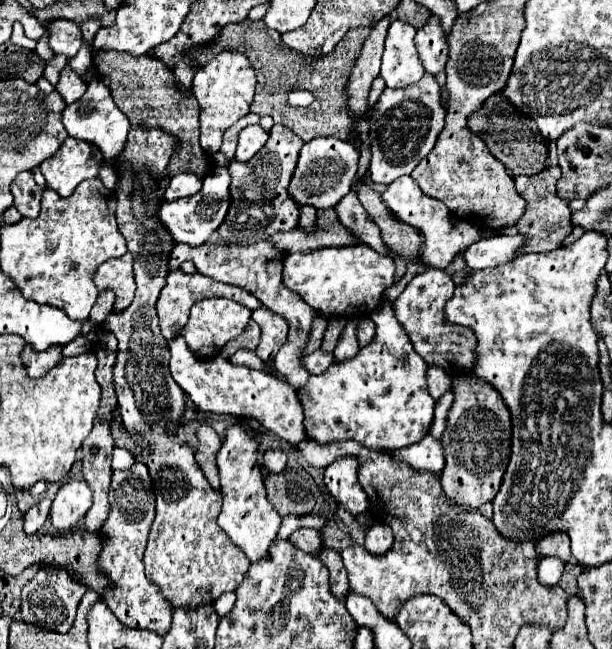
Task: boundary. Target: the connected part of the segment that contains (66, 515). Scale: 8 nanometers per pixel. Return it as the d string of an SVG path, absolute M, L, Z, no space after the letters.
M69 481L61 485L53 505L49 519L55 529L69 531L81 523L85 513L91 509L91 489L85 481Z

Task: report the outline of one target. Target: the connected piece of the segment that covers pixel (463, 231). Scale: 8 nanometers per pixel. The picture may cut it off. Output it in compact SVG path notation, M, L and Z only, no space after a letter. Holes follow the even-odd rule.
M399 177L391 185L387 185L387 189L381 193L381 199L383 199L385 209L389 209L389 213L393 217L397 217L399 221L403 221L407 225L413 225L419 231L419 235L423 237L421 259L427 267L445 271L449 265L447 273L455 273L457 269L469 269L463 261L463 255L459 255L459 253L463 253L471 243L481 239L481 229L477 229L475 225L471 225L463 219L453 217L443 201L423 195L419 185L411 177ZM455 255L459 255L459 257L455 257Z

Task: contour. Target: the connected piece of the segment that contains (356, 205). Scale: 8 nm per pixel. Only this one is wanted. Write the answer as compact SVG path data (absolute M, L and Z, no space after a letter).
M355 190L349 191L337 205L337 217L343 223L345 229L351 231L351 235L359 237L363 243L371 245L375 251L379 251L381 255L387 255L387 249L381 241L381 233L379 227L371 221L369 213L363 209L363 205L359 203Z

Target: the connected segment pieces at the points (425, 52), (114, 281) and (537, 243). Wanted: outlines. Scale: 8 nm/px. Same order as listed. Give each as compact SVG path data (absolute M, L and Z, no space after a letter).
M431 17L429 23L417 31L415 47L417 47L419 59L427 73L437 75L439 71L443 71L443 67L447 63L449 47L447 47L447 39L441 31L437 17Z
M125 253L119 259L111 259L111 261L105 261L103 265L99 265L93 281L99 291L115 293L113 311L125 311L131 305L133 293L135 293L131 253Z
M545 167L541 173L531 175L531 177L525 177L525 175L515 177L515 187L527 201L527 211L517 223L519 233L527 237L527 245L523 253L553 251L561 247L561 241L571 233L571 211L567 207L567 201L563 201L555 193L555 183L559 177L561 177L559 167Z

